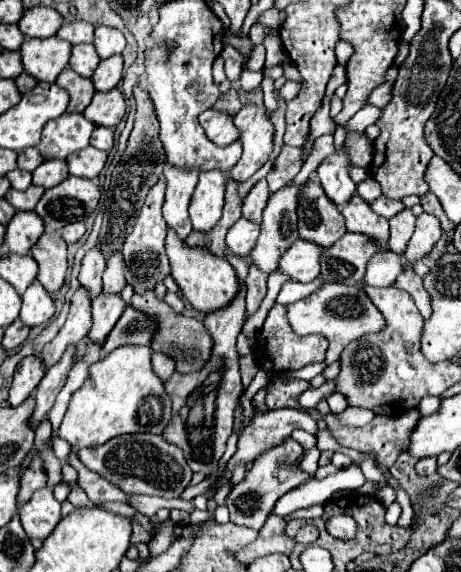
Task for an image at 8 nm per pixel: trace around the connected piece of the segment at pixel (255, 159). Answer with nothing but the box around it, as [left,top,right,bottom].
[229,105,273,183]

